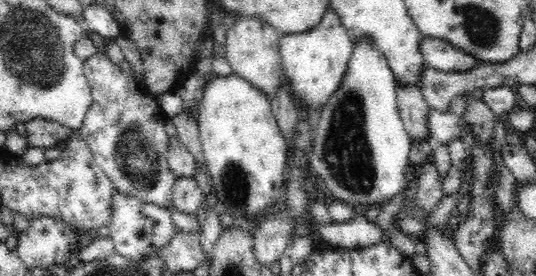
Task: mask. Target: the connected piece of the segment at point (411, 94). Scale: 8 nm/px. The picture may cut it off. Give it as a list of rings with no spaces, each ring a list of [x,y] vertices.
[[[396,88],[399,115],[408,132],[410,142],[418,143],[421,139],[430,138],[428,122],[431,108],[428,106],[420,88]]]

